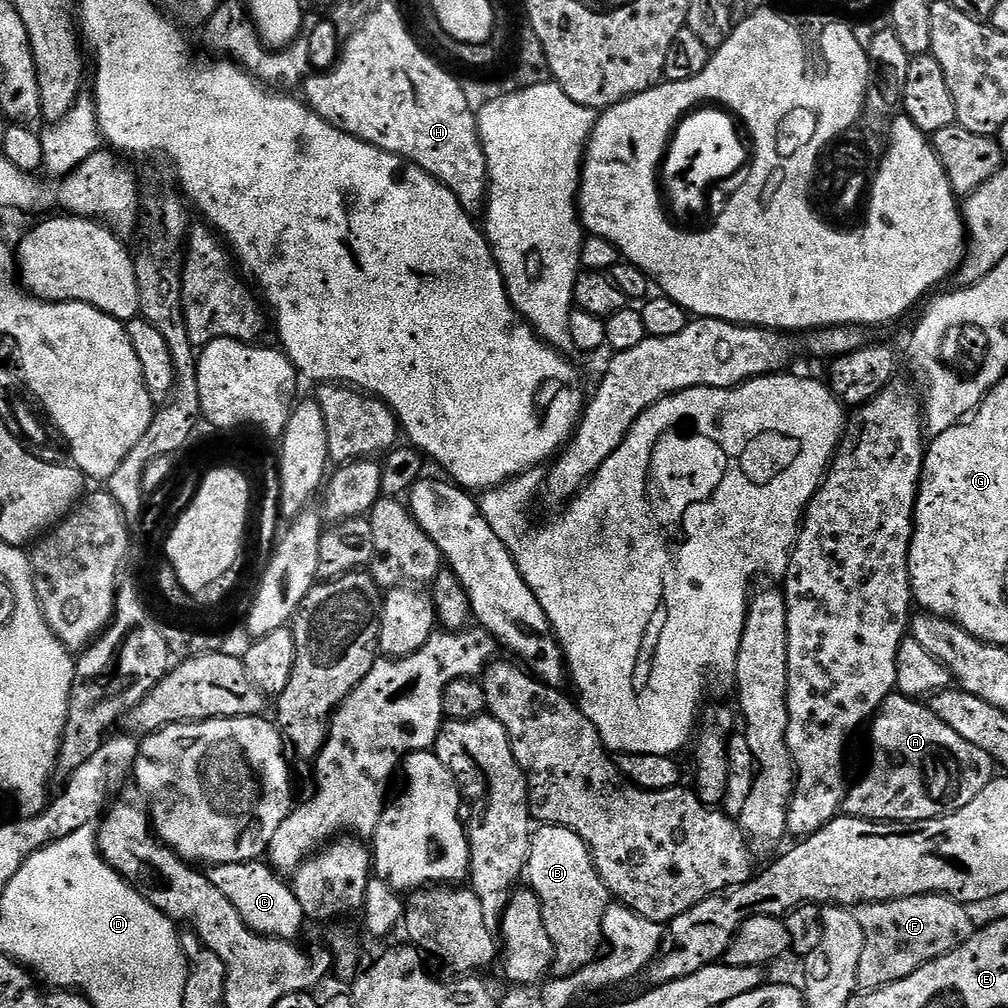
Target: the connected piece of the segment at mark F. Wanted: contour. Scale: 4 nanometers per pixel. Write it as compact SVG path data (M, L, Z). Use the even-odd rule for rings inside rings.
M907 896L901 900L881 900L878 904L862 904L855 909L858 926L862 926L862 958L858 962L857 985L861 989L884 988L898 982L924 964L937 960L967 942L974 931L974 923L968 917L969 909L948 896Z

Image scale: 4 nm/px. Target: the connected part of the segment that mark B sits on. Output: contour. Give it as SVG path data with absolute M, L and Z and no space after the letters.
M557 824L537 827L528 851L526 884L540 900L544 929L552 943L555 975L570 976L597 959L610 893L592 862L588 844L574 830Z

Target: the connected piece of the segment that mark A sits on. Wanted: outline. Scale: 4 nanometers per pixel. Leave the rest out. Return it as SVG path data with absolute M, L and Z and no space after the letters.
M899 694L887 696L876 715L871 717L871 724L868 760L876 772L866 773L857 784L855 781L849 787L844 798L843 815L877 822L933 820L962 810L962 806L978 798L978 794L982 794L982 790L986 790L986 786L994 779L994 761L990 754L966 742L962 734L954 734L954 730L950 730L950 726L946 726L946 722L942 722L942 718L935 716L931 707L919 699Z

